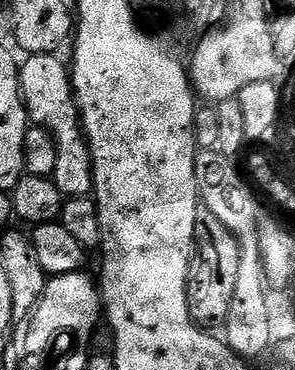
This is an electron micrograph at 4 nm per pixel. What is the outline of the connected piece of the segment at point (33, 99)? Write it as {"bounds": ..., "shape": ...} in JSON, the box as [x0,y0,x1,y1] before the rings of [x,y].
{"bounds":[19,54,91,173],"shape":[[[55,54],[45,56],[28,55],[22,61],[19,69],[19,92],[23,95],[23,104],[27,107],[27,119],[34,127],[46,128],[55,137],[57,146],[56,173],[83,172],[90,173],[91,151],[87,145],[87,137],[83,135],[83,129],[79,123],[79,110],[75,107],[75,93],[71,91],[71,74],[66,63],[59,61]]]}

